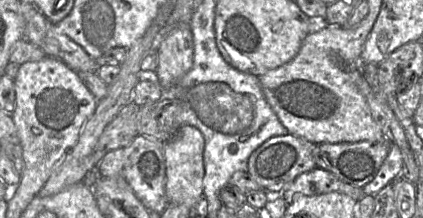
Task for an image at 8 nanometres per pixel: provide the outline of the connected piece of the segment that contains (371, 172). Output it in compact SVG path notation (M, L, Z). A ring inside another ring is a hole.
M379 141L323 143L316 148L316 167L356 187L364 187L376 176L392 143Z

